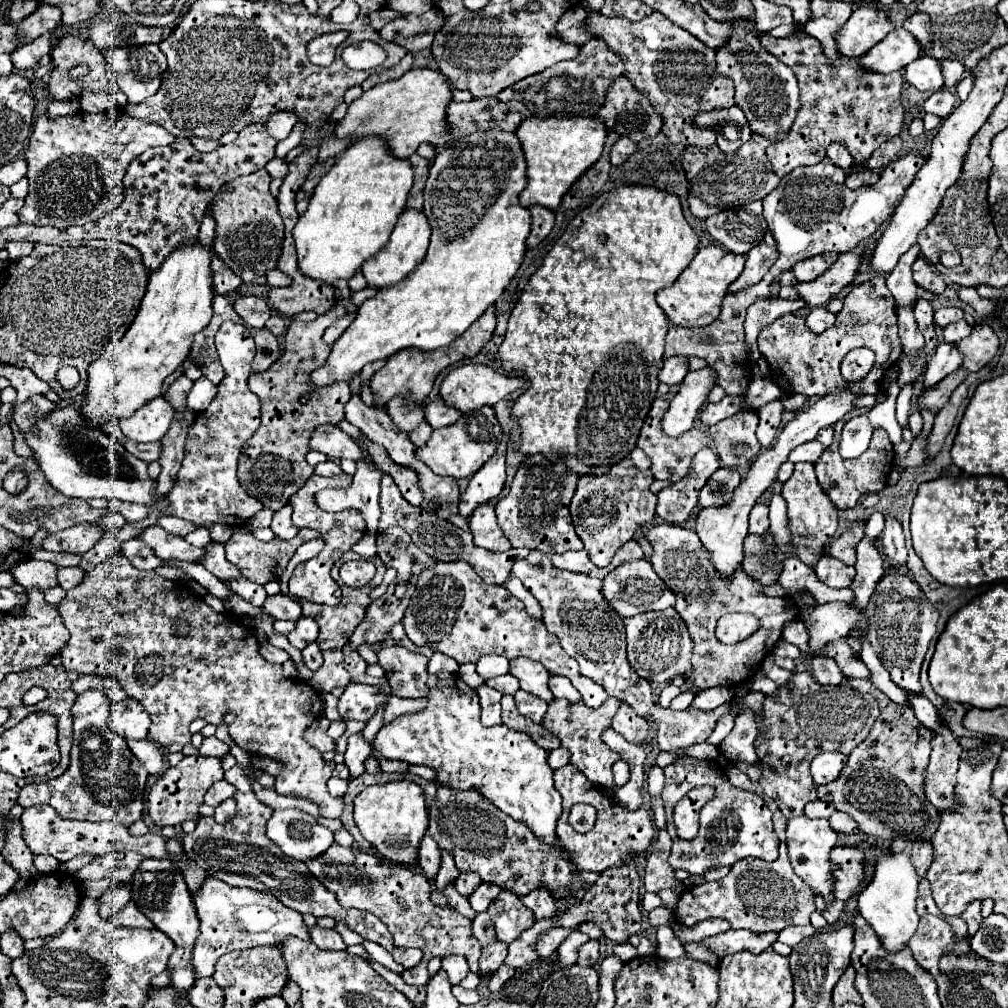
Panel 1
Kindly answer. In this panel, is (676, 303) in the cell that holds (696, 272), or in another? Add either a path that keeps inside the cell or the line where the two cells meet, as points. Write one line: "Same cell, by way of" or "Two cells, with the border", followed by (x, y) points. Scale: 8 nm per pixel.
Same cell, by way of (694, 294)

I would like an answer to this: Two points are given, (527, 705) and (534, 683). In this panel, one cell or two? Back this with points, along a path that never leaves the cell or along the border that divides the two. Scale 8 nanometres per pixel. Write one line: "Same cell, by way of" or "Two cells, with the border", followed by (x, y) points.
Two cells, with the border (519, 689), (529, 692), (531, 695), (538, 696), (538, 698), (542, 698), (542, 700), (545, 700), (548, 703)

